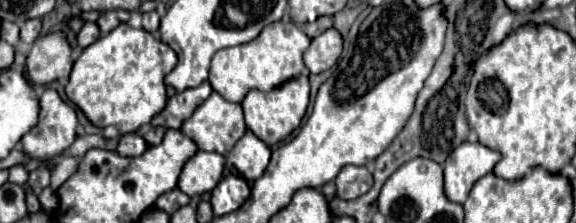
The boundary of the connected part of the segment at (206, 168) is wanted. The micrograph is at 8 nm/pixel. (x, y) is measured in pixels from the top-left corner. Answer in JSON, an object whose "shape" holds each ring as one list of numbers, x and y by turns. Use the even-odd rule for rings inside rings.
{"shape":[[196,152,182,168,178,188,188,196,210,192,224,172,224,156,218,152]]}

